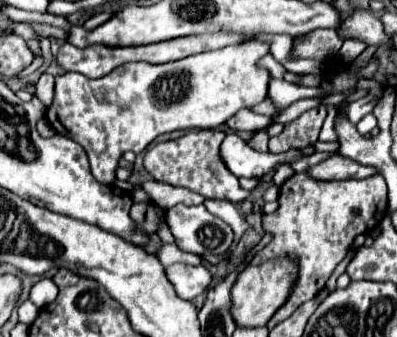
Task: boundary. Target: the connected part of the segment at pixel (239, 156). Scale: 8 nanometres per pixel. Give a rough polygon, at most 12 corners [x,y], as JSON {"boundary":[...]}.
{"boundary":[[230,132],[220,158],[238,178],[262,178],[282,160],[294,162],[298,150],[262,154]]}

